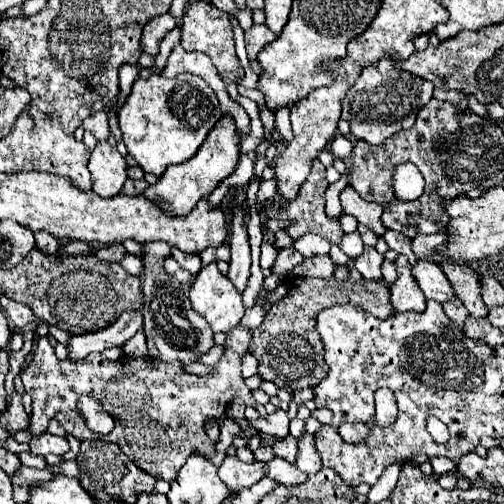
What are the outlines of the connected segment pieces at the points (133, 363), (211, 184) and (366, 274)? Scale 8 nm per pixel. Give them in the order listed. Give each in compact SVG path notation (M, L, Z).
M241 324L233 328L223 344L225 350L221 360L203 380L201 376L185 374L181 362L161 362L151 358L143 360L129 356L113 362L103 358L101 354L89 354L79 362L59 360L47 336L39 336L39 348L35 356L31 364L21 372L25 392L33 400L33 416L29 430L33 432L33 436L43 434L47 430L47 422L51 418L57 418L67 430L67 434L75 436L77 440L95 440L97 436L75 412L77 396L89 392L115 418L113 432L109 436L103 436L103 440L117 444L129 458L133 458L133 462L141 470L153 474L153 478L163 478L171 482L189 454L199 452L207 458L215 454L215 446L205 434L205 422L211 418L219 420L225 414L227 404L235 396L239 396L245 406L257 409L261 418L266 418L265 408L255 402L251 390L241 378L241 354L247 352L249 340L249 328Z
M225 114L221 122L217 122L217 126L209 132L209 138L205 138L201 150L189 162L183 162L181 166L167 166L165 174L157 180L157 184L149 186L143 194L155 200L169 214L177 214L177 216L189 214L201 198L211 194L223 178L227 178L237 170L241 156L239 144L241 144L241 134L235 128L233 116Z
M365 246L363 254L355 258L355 268L365 280L381 280L381 264L383 264L383 256L371 246Z

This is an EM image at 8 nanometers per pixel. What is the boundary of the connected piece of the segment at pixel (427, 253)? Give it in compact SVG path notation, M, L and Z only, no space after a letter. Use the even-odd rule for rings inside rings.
M437 232L433 236L413 236L411 238L411 250L417 258L431 258L431 260L439 262L439 254L435 252L435 248L443 242L445 242L443 232Z

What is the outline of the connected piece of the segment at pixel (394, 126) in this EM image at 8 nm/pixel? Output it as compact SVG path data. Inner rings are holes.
M381 60L377 66L379 68L365 66L357 82L347 90L341 102L341 120L349 122L351 132L359 140L379 146L381 142L385 142L389 136L397 134L399 130L407 130L413 126L419 110L427 106L427 102L431 100L435 86L429 80L415 78L413 74L395 70L393 66L385 68L387 66L385 60Z

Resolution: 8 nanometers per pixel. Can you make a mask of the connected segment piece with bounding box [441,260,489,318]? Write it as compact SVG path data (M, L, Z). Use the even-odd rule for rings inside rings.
M441 260L441 268L451 282L457 298L463 302L463 306L469 310L471 316L481 318L489 314L489 308L485 306L481 298L481 286L477 282L477 272L467 264L457 264L449 260Z

